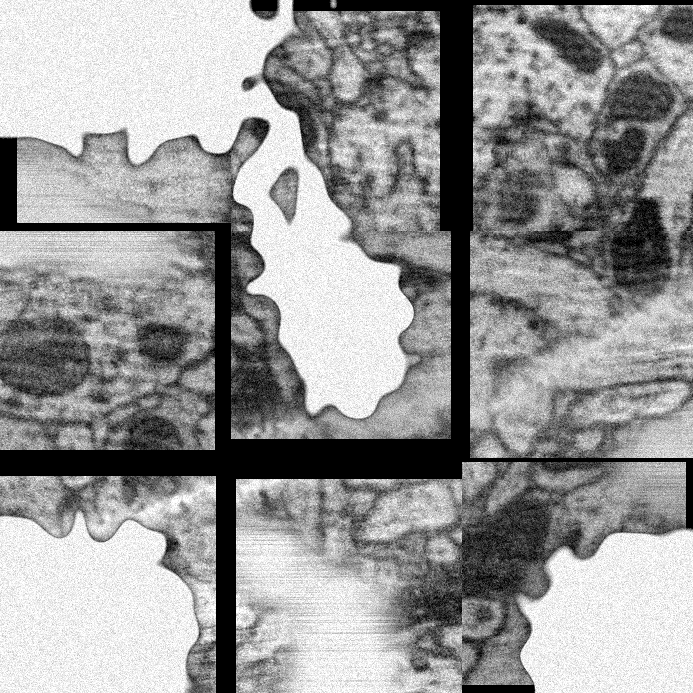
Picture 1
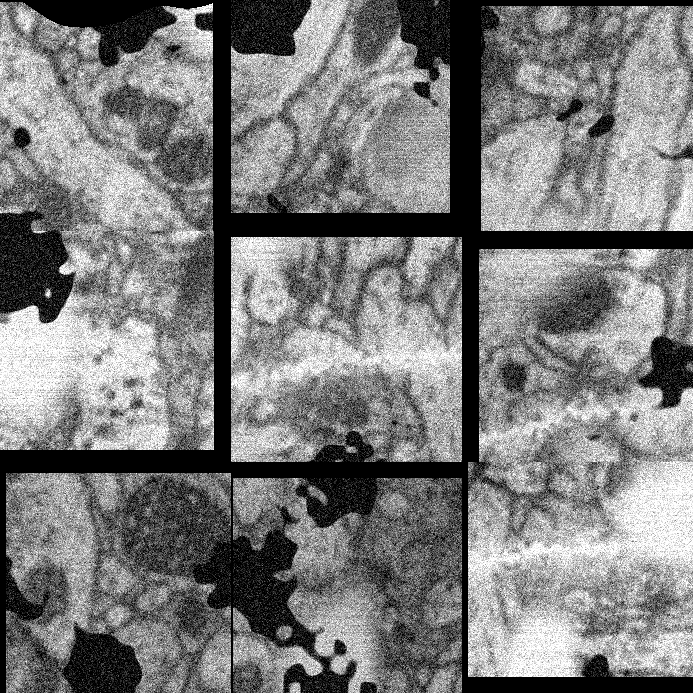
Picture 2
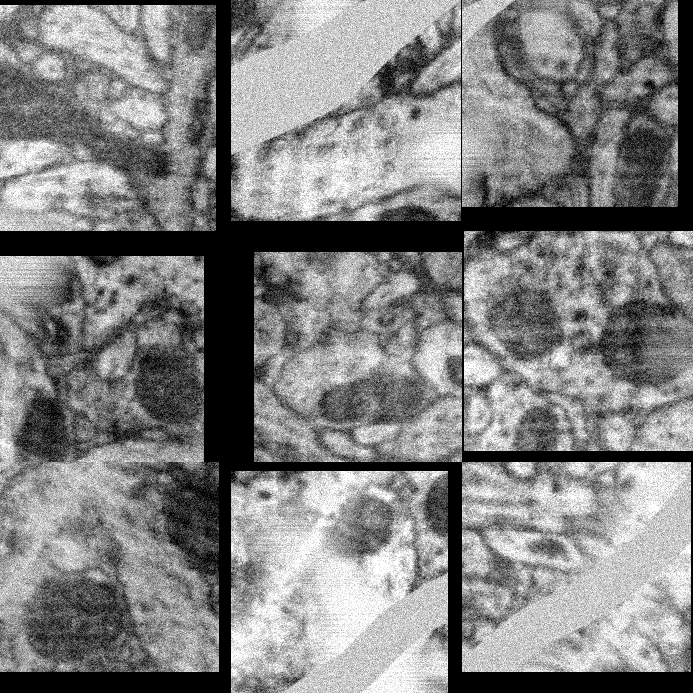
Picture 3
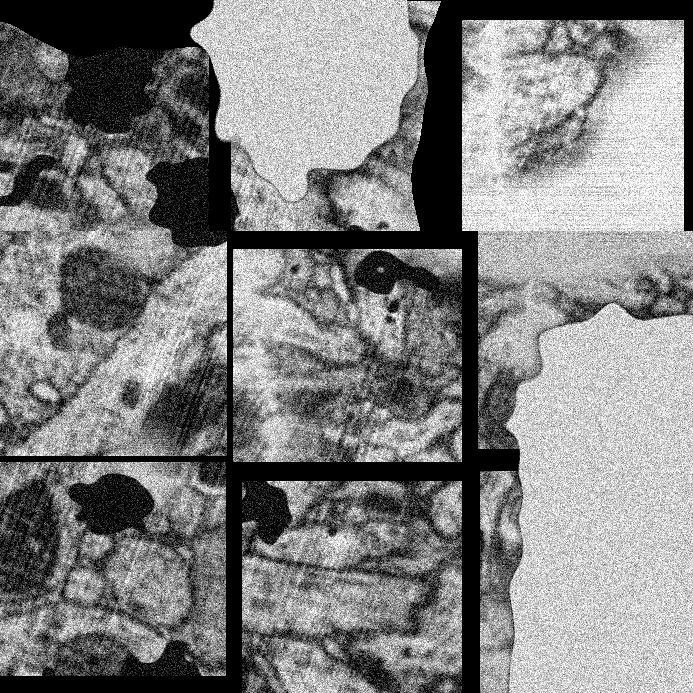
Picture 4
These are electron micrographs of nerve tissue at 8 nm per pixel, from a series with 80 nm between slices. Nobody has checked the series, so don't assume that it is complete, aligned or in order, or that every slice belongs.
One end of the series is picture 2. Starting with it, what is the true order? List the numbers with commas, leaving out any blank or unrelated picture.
2, 4, 1, 3

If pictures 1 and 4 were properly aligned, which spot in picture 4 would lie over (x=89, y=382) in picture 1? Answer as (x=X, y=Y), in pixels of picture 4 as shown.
(x=59, y=639)

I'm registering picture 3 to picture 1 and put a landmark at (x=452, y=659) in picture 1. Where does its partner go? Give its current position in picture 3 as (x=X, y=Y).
(x=29, y=174)

